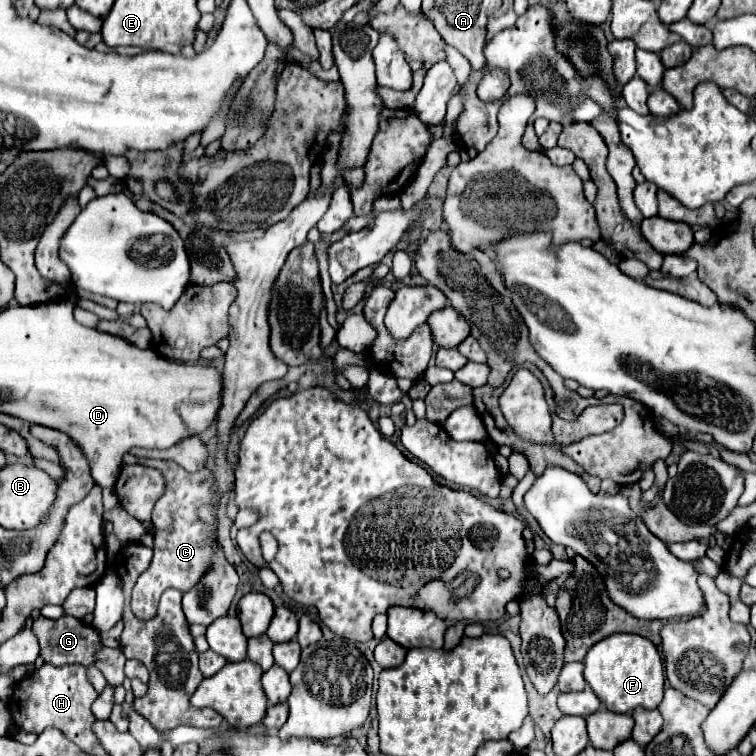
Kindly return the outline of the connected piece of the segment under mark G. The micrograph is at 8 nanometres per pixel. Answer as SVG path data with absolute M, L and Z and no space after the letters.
M41 616L39 620L33 622L31 630L39 638L43 660L49 664L57 664L57 666L83 664L83 666L89 666L89 664L93 664L95 652L101 648L101 638L95 632L95 628L91 624L85 624L77 618L73 618L73 616L61 616L59 620L49 620L49 618Z

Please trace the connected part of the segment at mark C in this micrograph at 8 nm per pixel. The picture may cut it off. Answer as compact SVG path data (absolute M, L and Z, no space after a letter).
M127 454L123 458L123 462L125 464L137 462L137 464L155 468L165 478L165 494L157 500L157 504L153 508L153 524L155 524L153 526L155 528L153 562L147 568L147 572L143 572L137 580L137 584L133 586L133 600L131 600L133 612L139 618L149 620L151 616L155 616L155 608L158 607L163 590L177 588L181 592L187 592L211 568L211 554L215 552L217 540L213 540L213 536L207 530L207 524L203 524L203 520L199 518L197 512L199 512L201 506L213 506L213 504L215 504L215 508L219 506L217 496L211 492L215 476L207 468L191 474L175 462L137 458L137 456L131 456L131 454Z

